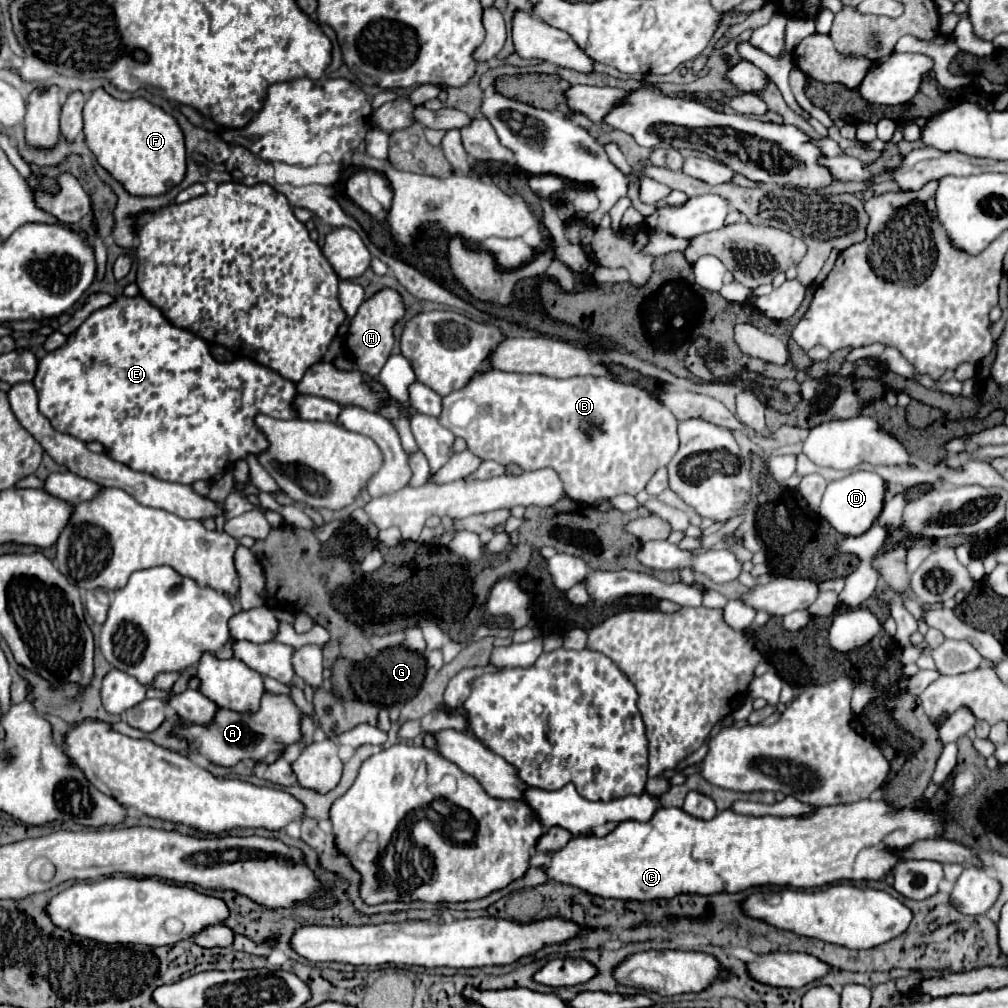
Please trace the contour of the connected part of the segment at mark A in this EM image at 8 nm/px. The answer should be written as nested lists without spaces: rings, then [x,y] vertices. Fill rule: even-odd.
[[[265,692],[257,712],[235,712],[229,708],[219,708],[209,724],[191,724],[181,720],[173,726],[171,736],[177,736],[187,742],[191,754],[199,754],[217,766],[235,766],[243,760],[261,762],[275,754],[281,754],[287,746],[303,738],[301,732],[303,714],[289,694],[271,694]]]

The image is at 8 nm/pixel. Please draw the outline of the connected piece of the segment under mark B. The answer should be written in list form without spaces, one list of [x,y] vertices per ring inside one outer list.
[[[499,370],[477,372],[461,390],[441,400],[439,422],[467,442],[467,450],[481,460],[495,460],[503,466],[519,464],[523,470],[553,468],[571,500],[595,504],[617,494],[635,496],[651,476],[671,462],[679,448],[679,420],[657,398],[637,386],[617,382],[609,376],[549,378],[541,374],[511,374]]]

